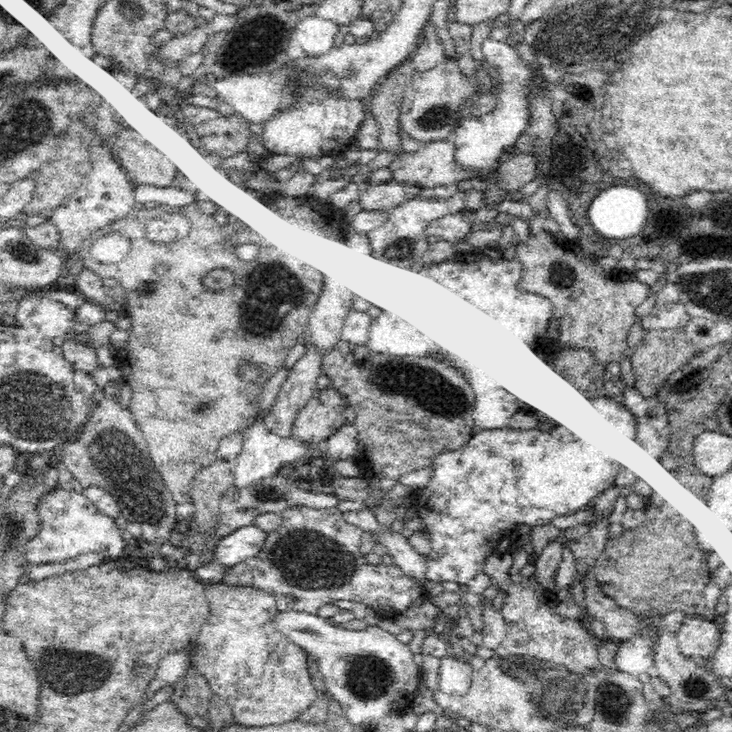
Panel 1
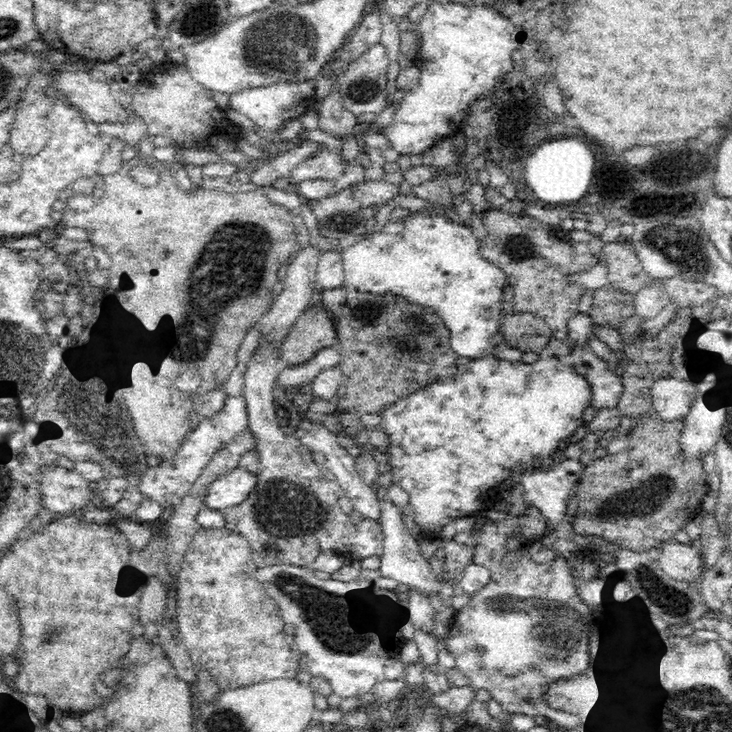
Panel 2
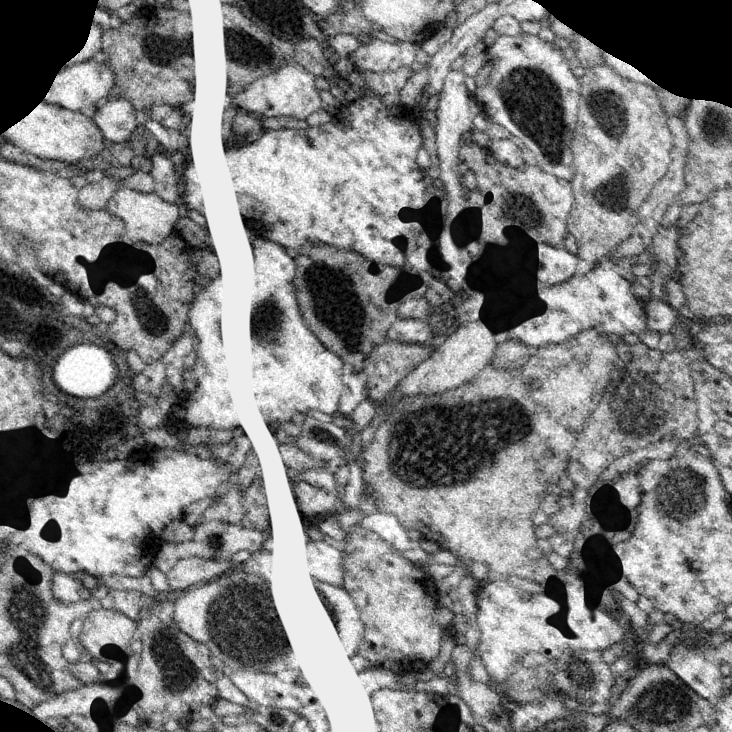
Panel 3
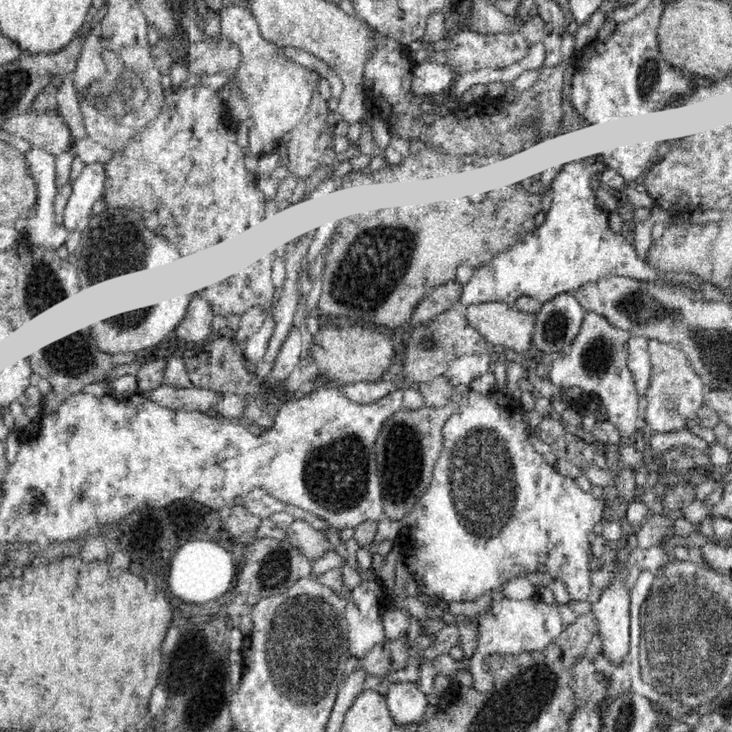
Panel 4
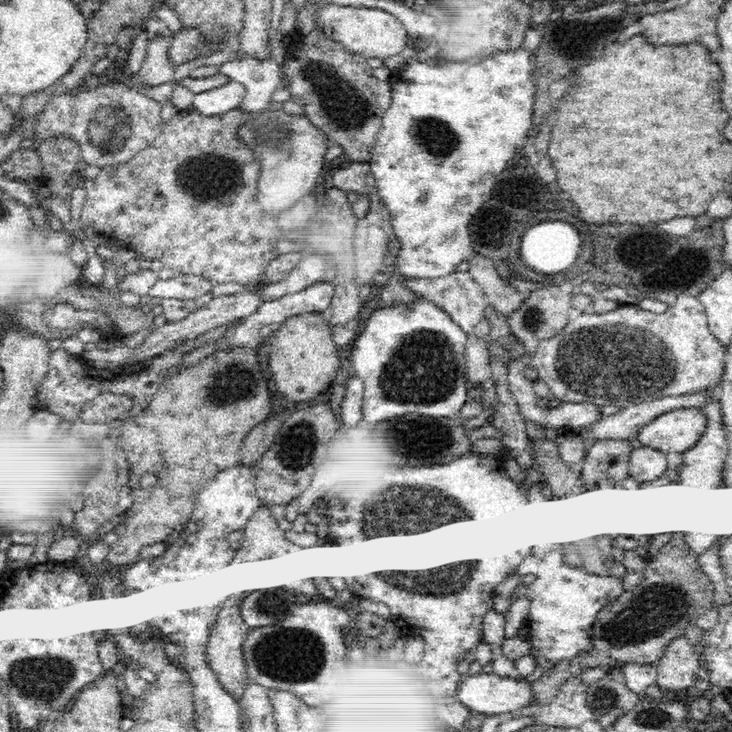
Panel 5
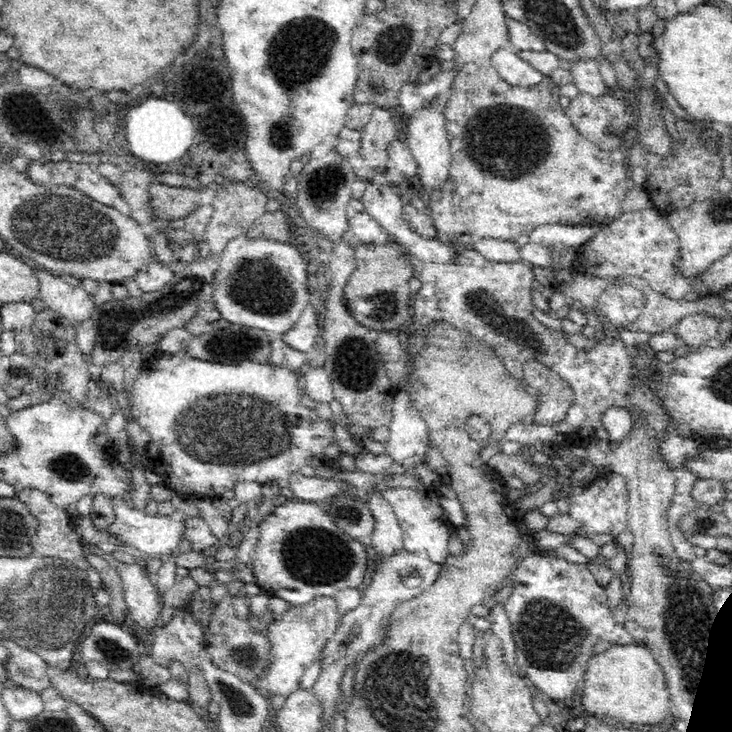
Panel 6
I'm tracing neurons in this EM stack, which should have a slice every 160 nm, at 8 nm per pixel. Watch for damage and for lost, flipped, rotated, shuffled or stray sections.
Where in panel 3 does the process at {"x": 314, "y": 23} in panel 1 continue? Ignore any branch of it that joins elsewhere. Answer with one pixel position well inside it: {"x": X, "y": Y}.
{"x": 280, "y": 690}

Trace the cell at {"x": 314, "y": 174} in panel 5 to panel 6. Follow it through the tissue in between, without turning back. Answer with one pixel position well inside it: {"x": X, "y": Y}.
{"x": 427, "y": 138}

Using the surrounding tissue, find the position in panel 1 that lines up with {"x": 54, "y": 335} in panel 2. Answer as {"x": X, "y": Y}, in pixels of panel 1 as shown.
{"x": 79, "y": 385}

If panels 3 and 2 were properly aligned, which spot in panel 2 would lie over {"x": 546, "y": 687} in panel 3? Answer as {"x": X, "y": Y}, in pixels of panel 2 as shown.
{"x": 15, "y": 131}

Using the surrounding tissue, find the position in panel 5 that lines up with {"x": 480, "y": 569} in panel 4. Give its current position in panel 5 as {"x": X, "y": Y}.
{"x": 512, "y": 561}

